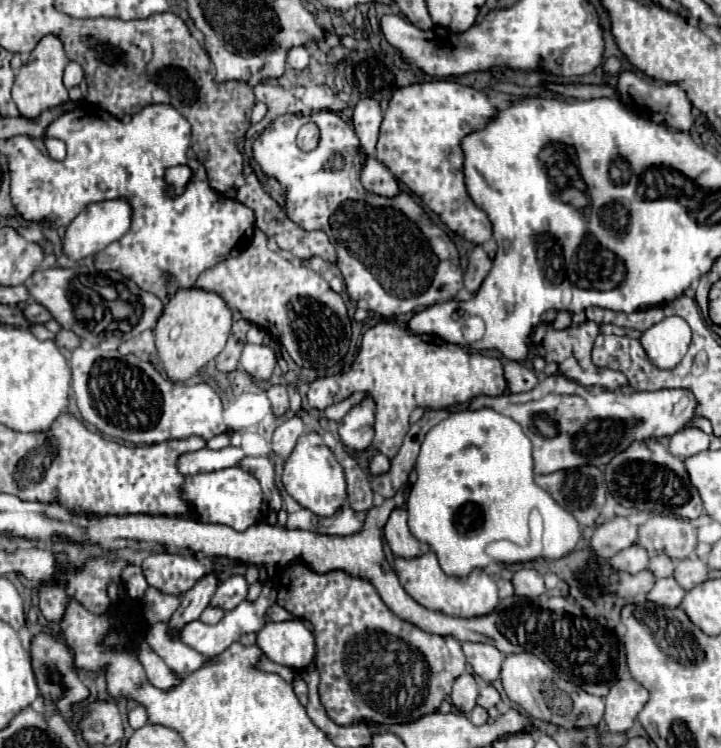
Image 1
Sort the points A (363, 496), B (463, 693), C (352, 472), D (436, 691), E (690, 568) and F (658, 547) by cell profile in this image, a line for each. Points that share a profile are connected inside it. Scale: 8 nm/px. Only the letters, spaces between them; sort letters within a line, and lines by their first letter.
A C
B
D
E
F

